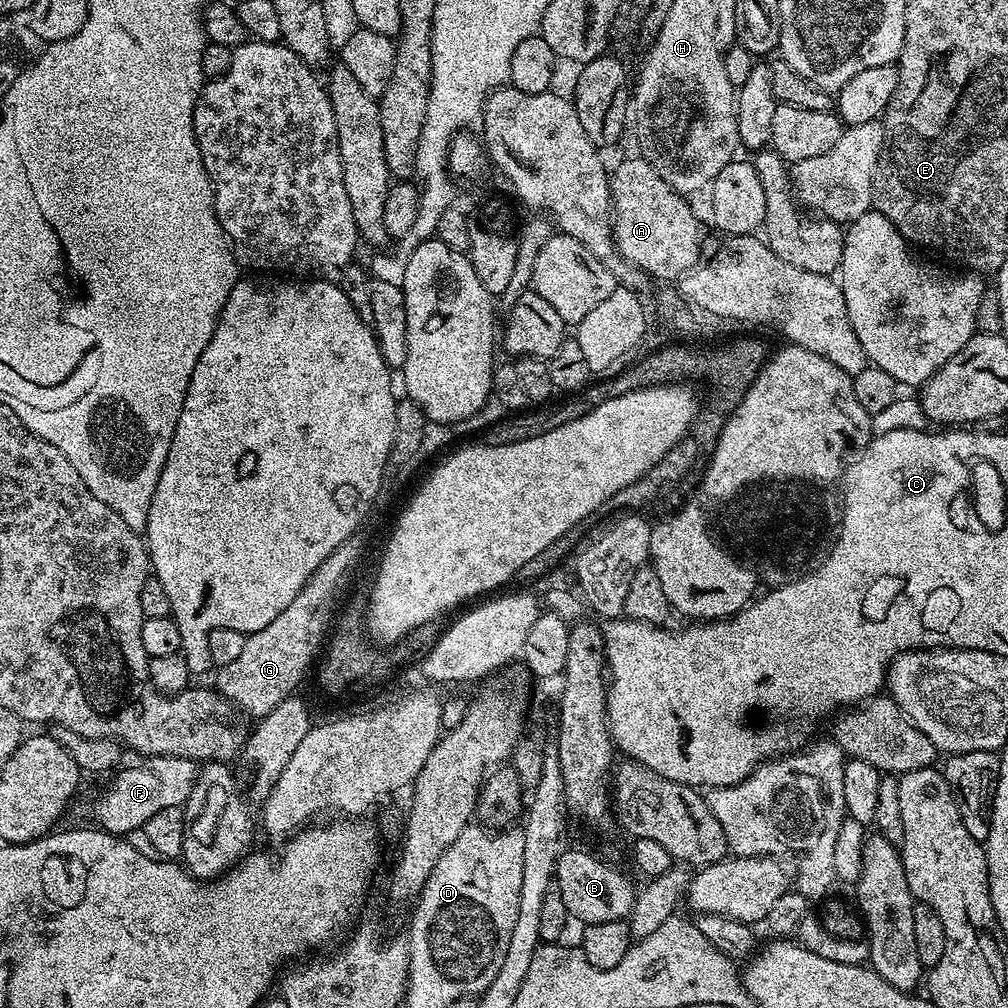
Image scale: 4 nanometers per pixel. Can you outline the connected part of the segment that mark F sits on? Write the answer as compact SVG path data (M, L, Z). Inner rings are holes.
M150 756L139 762L141 764L136 764L133 768L121 767L111 777L113 780L109 782L108 789L96 800L97 821L95 820L95 823L103 831L111 832L114 836L127 837L128 833L143 828L144 823L150 818L154 818L154 814L158 814L161 810L183 808L184 803L190 798L190 790L194 790L198 771L197 761L187 760L185 756Z

